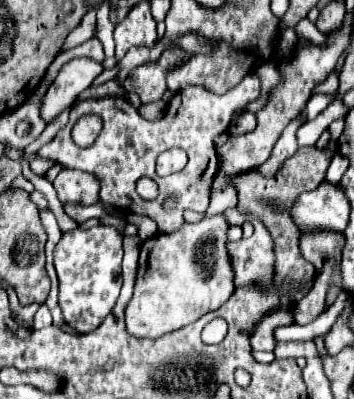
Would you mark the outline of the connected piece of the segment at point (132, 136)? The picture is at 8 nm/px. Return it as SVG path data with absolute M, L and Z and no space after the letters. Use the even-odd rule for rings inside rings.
M252 71L248 73L236 87L226 91L224 95L216 95L206 87L186 87L174 95L168 103L168 113L156 123L146 121L140 113L126 101L126 97L100 97L100 99L82 99L70 111L70 121L64 129L56 133L56 137L36 151L38 157L52 159L68 169L80 169L92 173L100 181L100 199L106 205L118 207L130 213L142 213L146 217L156 217L158 231L174 231L182 223L182 211L192 209L204 213L208 209L210 191L214 183L214 175L219 170L219 161L214 149L214 137L228 129L234 113L246 109L252 99L260 97L260 79ZM82 115L98 115L102 119L102 131L96 141L82 149L72 141L72 125ZM172 147L180 147L188 155L188 165L170 177L158 177L154 171L156 157ZM140 177L156 179L160 195L156 201L144 201L136 193L136 181ZM174 195L176 203L172 209L164 207L164 201Z

